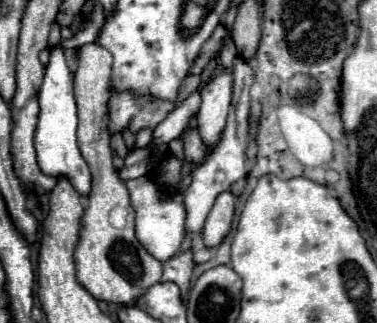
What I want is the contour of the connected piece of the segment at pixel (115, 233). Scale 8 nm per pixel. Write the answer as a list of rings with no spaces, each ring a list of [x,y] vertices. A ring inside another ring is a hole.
[[[82,45],[78,69],[74,73],[74,97],[78,105],[78,147],[92,171],[92,191],[80,221],[80,239],[74,253],[78,281],[96,297],[116,305],[132,305],[146,289],[162,279],[162,263],[150,255],[140,255],[134,235],[134,209],[126,183],[116,175],[108,135],[112,55],[96,45]]]

